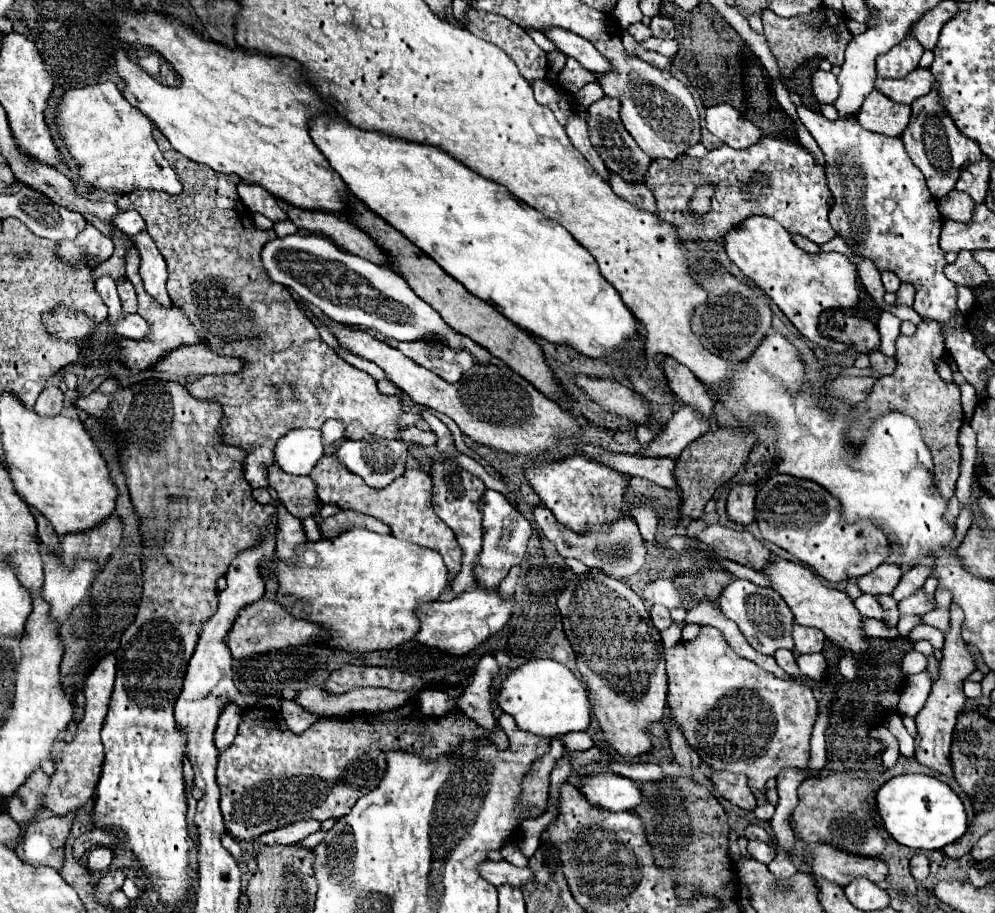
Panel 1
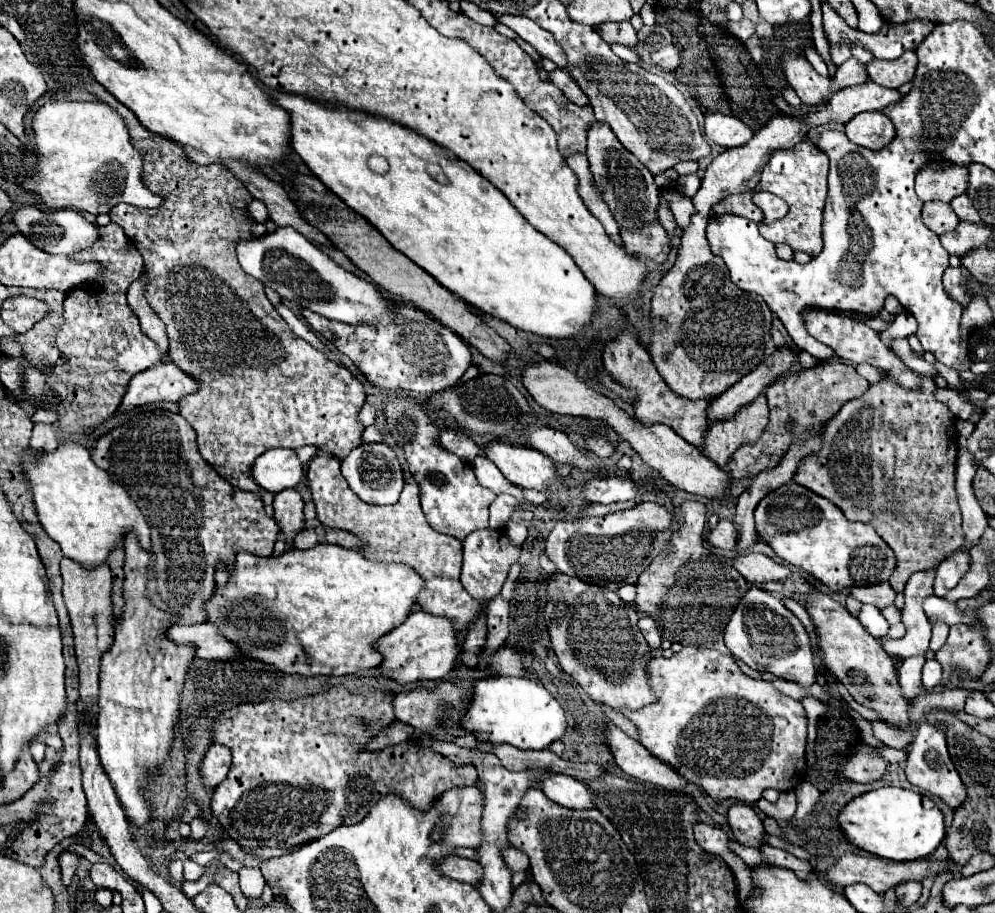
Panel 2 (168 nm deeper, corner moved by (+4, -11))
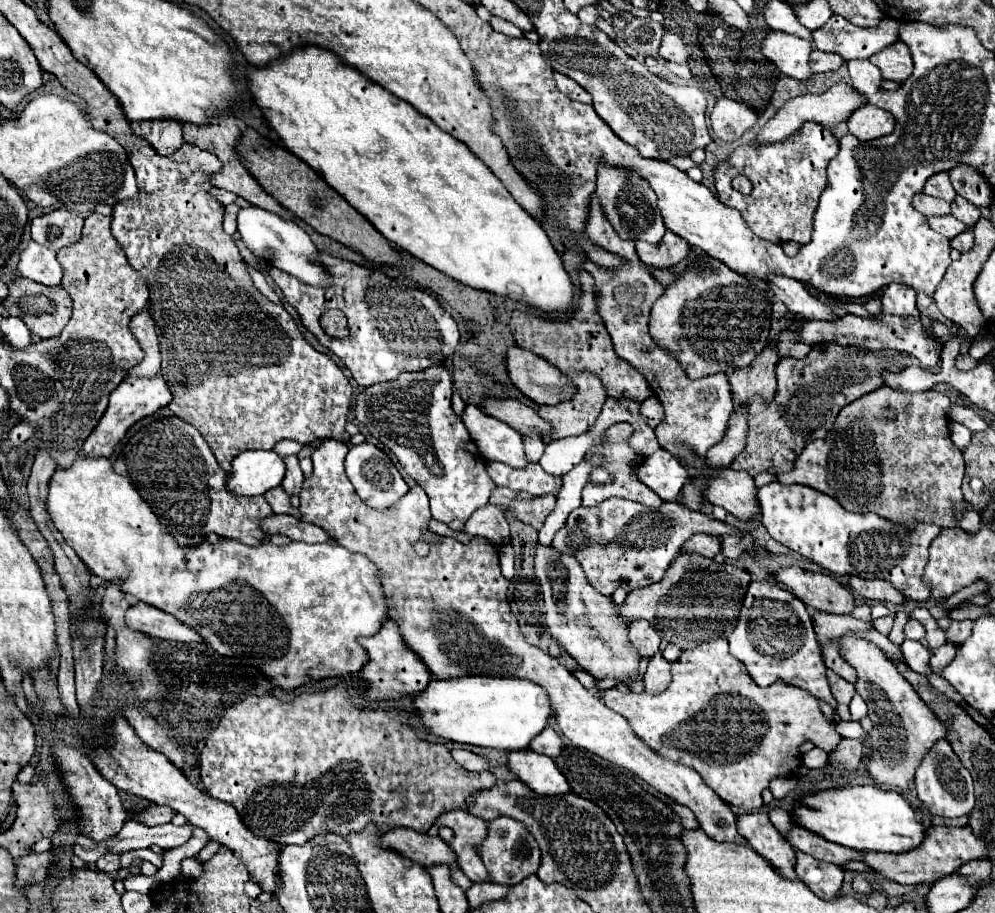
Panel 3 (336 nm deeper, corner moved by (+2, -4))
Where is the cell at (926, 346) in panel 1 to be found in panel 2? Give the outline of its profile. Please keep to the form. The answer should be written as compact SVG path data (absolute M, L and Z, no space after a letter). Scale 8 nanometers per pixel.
M887 377L881 383L871 385L861 399L845 403L821 433L821 453L809 455L809 459L797 467L797 475L793 479L835 503L849 521L871 523L875 527L897 555L897 569L889 579L897 593L903 593L909 575L937 567L943 557L957 551L965 541L955 491L955 457L959 449L955 415L947 405L935 399L935 381L927 377L921 379L923 391L909 391Z

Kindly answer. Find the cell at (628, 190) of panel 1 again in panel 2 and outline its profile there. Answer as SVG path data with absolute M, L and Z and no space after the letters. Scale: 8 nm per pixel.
M659 221L641 227L639 231L621 231L623 245L631 255L641 255L653 263L665 263L671 251L669 235Z

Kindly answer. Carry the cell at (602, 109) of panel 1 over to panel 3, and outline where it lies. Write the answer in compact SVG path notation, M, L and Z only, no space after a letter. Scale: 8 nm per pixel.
M599 162L597 166L597 194L603 204L603 210L607 212L607 218L611 224L615 224L615 230L625 240L645 240L651 244L657 244L665 234L665 222L657 208L657 194L649 186L645 178L641 178L631 168L619 168L611 164Z

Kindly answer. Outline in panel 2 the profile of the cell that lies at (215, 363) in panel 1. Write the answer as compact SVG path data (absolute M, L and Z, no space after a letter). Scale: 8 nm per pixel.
M171 361L159 363L147 371L133 375L121 399L119 413L133 411L135 407L143 407L147 403L179 401L195 389L195 379L179 371L179 367L173 367Z

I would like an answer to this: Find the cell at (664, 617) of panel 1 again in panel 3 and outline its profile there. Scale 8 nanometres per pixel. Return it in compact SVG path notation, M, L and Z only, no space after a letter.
M635 620L629 626L629 640L633 640L641 656L649 656L649 658L655 656L655 652L659 650L659 642L661 642L657 630L647 620Z

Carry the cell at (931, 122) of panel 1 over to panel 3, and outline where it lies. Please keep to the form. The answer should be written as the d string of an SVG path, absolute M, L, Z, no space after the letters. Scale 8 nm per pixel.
M937 172L935 176L927 178L923 192L929 196L935 196L935 198L941 198L945 202L951 202L955 198L955 188L953 188L947 172Z

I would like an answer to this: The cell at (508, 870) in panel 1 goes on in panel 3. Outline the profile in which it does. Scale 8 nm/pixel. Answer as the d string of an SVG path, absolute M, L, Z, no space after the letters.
M391 828L383 834L381 844L383 848L391 848L409 856L421 866L457 866L455 852L439 836L419 834L411 828Z

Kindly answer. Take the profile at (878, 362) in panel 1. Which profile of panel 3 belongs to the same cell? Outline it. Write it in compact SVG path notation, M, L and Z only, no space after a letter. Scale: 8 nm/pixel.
M815 344L813 350L805 358L781 358L777 364L777 394L771 404L765 404L763 400L753 400L749 404L749 432L747 432L747 444L743 452L733 460L731 468L743 470L749 476L757 476L761 472L767 474L781 474L793 468L795 458L803 452L803 448L817 440L823 438L829 428L833 426L839 410L847 406L849 402L873 392L875 388L883 386L879 372L883 366L879 364L877 356L867 350L857 350L857 348L843 348L839 344Z

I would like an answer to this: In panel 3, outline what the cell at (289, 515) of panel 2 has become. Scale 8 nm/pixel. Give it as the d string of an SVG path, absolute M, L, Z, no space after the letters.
M285 456L283 460L287 466L287 474L285 474L281 486L289 496L299 496L301 486L303 486L303 472L299 468L299 458L297 456Z

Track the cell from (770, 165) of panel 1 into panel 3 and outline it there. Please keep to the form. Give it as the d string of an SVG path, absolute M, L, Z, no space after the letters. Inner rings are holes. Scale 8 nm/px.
M805 124L803 130L795 132L795 140L783 140L767 148L743 146L743 156L729 156L715 170L715 188L723 204L743 212L743 218L751 224L753 232L769 242L783 244L795 240L807 244L813 234L813 214L819 204L819 196L827 186L825 168L831 158L837 156L839 144L829 128L819 124ZM735 176L747 176L753 184L749 196L737 192L731 186Z

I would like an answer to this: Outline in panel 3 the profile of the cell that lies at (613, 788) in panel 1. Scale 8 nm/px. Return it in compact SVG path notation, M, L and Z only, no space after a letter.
M533 750L509 752L507 766L519 776L521 782L525 782L531 790L539 794L555 796L571 792L567 778L561 774L557 764L549 756L537 754Z

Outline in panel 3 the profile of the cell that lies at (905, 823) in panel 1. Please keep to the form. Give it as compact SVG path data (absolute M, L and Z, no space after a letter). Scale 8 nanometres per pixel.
M845 786L815 792L795 804L793 818L795 824L819 832L825 840L861 852L909 852L919 848L927 832L925 822L917 818L915 806L911 806L899 792L889 792L877 786Z

